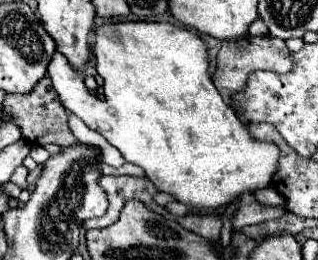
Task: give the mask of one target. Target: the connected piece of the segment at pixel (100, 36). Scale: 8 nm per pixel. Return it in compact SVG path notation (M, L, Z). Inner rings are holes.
M104 23L96 27L92 53L96 57L96 69L104 79L104 99L86 91L84 77L72 69L70 61L58 51L48 65L48 77L52 79L62 105L80 117L90 129L106 137L106 141L114 145L128 163L142 167L160 191L172 193L178 201L194 207L220 207L234 201L244 191L256 191L270 185L278 165L278 147L252 139L236 111L224 103L208 73L208 49L196 33L172 23Z

